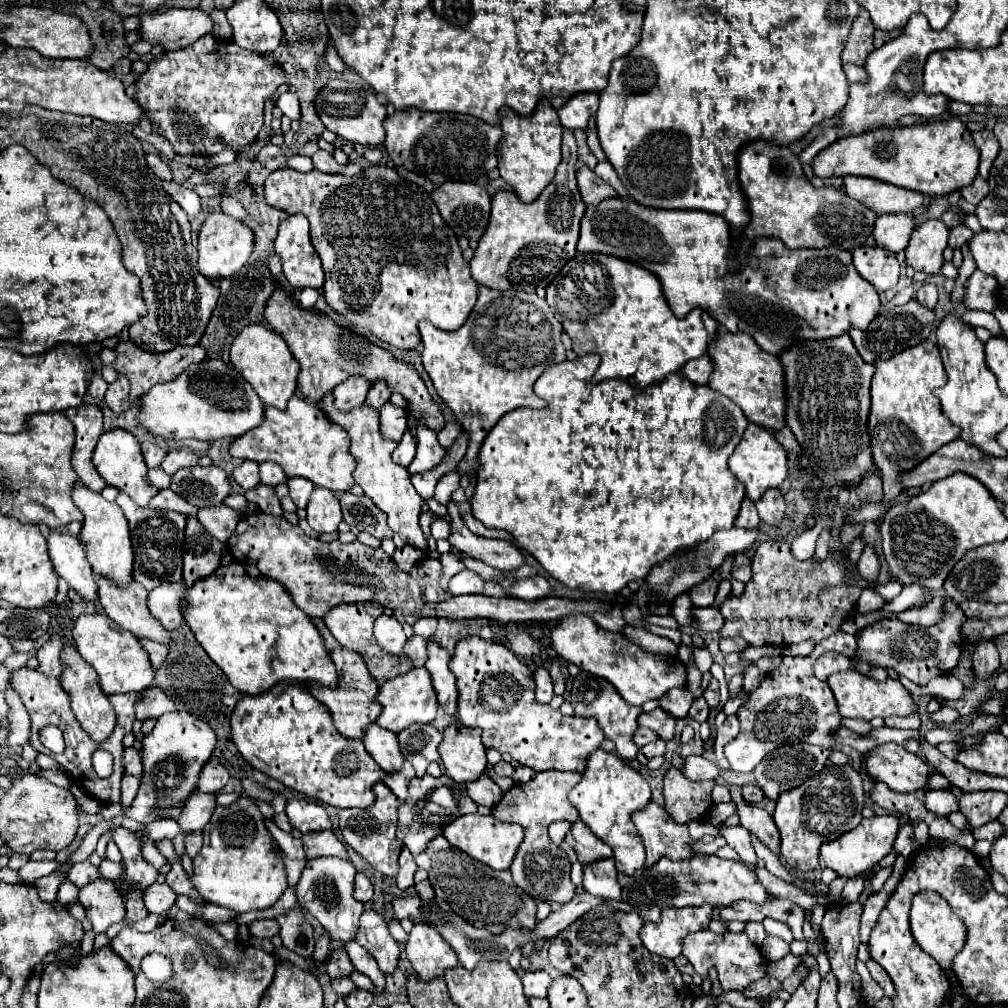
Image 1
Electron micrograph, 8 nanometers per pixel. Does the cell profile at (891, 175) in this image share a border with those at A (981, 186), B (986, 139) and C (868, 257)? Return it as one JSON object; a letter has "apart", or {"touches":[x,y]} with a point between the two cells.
{"A":{"touches":[970,183]},"B":{"touches":[978,151]},"C":"apart"}

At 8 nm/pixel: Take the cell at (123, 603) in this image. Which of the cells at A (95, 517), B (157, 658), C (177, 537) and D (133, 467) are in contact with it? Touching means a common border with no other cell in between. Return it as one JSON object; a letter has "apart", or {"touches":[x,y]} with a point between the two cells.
{"A":{"touches":[113,580]},"B":{"touches":[155,641]},"C":{"touches":[141,584]},"D":"apart"}

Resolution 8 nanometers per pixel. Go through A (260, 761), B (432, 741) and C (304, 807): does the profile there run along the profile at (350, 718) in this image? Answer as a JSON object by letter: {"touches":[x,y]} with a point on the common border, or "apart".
{"A":{"touches":[329,714]},"B":"apart","C":"apart"}

